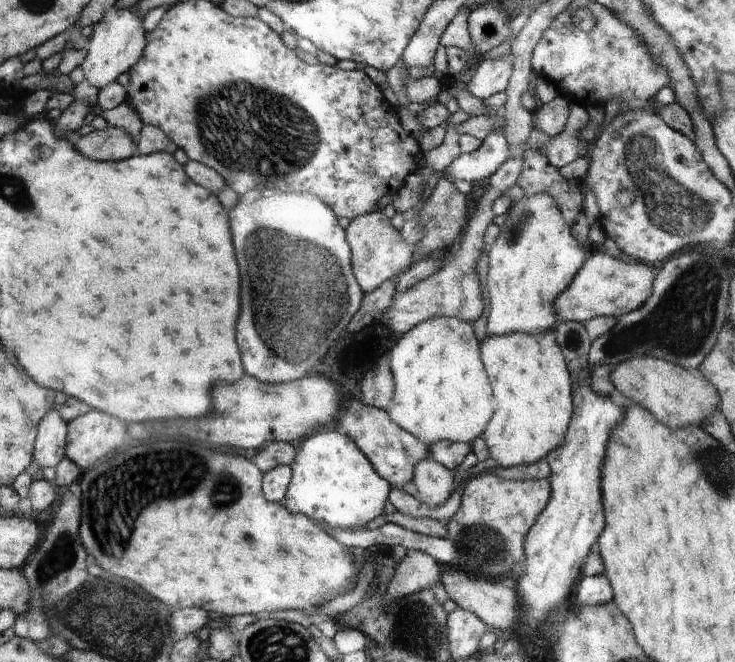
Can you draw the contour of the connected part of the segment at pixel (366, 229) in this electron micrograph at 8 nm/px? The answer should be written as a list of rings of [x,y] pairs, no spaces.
[[[382,210],[353,218],[345,229],[345,237],[351,248],[354,276],[364,294],[375,291],[384,281],[400,275],[414,262],[413,245],[403,240],[400,231],[382,213]]]

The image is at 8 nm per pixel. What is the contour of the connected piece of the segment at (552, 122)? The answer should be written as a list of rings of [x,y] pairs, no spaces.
[[[560,94],[535,112],[534,131],[536,134],[556,137],[566,130],[568,117],[569,102]]]

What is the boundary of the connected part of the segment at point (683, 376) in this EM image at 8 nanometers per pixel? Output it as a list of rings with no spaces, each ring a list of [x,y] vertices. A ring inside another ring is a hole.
[[[653,356],[626,359],[612,368],[611,381],[618,392],[647,408],[662,424],[671,429],[703,422],[719,404],[716,389],[696,371]]]

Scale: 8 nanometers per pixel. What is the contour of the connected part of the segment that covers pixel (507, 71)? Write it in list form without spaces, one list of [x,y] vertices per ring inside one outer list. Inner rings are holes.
[[[512,52],[501,59],[482,58],[466,89],[481,101],[496,92],[502,92],[508,86],[512,67]]]

